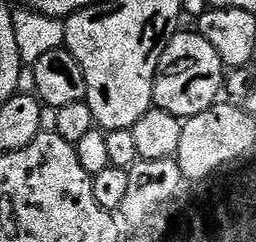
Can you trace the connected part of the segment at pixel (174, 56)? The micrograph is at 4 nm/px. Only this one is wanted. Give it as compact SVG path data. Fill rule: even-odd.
M179 32L164 48L154 77L154 106L183 120L200 116L219 101L224 90L224 67L216 48L196 32Z

